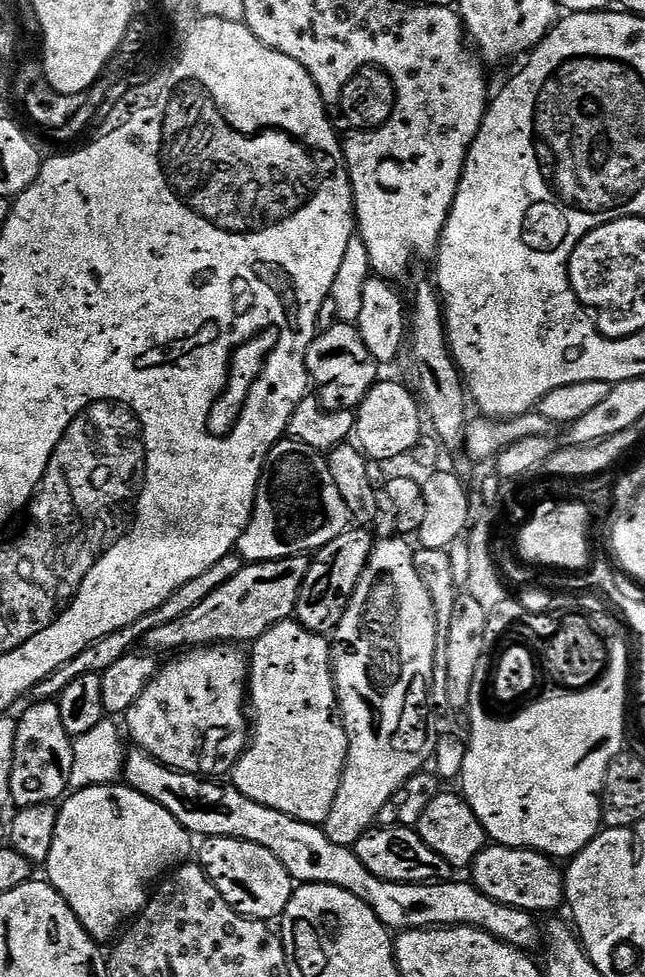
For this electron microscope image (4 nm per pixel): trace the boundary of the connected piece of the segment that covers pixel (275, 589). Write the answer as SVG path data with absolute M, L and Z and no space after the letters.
M307 555L245 563L244 569L234 574L230 582L218 586L218 590L214 590L214 594L210 594L206 602L198 602L194 610L182 614L182 618L174 618L174 622L154 626L154 630L144 636L143 647L148 647L149 649L145 649L149 653L157 654L156 652L191 650L217 642L255 642L262 634L266 634L266 630L295 613L298 594L302 590L302 582L306 582L309 563Z

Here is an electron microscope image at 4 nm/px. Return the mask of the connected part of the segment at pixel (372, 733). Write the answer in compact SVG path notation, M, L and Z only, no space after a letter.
M407 539L384 540L375 545L372 556L368 560L366 570L356 587L356 593L348 604L346 614L342 614L342 622L336 627L334 643L332 644L332 675L336 677L336 702L340 719L344 721L344 729L348 735L348 758L344 762L344 777L340 779L338 794L334 798L334 806L330 806L330 814L326 814L323 822L323 830L330 842L338 842L338 846L352 848L367 832L372 831L379 821L382 806L390 802L390 798L397 790L412 777L415 772L421 771L424 764L430 760L430 736L428 740L428 728L424 725L424 707L428 704L428 687L432 684L432 675L438 672L438 644L436 648L436 620L438 613L430 596L430 590L422 582L422 578L416 569L416 552L407 544Z

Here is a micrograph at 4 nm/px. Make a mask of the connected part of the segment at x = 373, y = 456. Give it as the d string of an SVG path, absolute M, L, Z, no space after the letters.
M381 379L370 390L370 394L366 394L359 408L355 409L354 440L369 461L385 462L384 460L396 460L399 456L407 457L422 440L422 431L420 432L422 408L417 397L409 389L408 392L402 385L395 384L392 380Z

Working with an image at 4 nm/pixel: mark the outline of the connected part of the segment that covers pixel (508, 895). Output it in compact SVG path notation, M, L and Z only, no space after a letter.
M493 843L476 855L476 860L470 866L470 880L479 892L486 894L486 898L494 898L494 902L533 914L552 912L566 900L564 872L556 869L556 864L553 857L535 852L533 848L507 848L505 844Z

